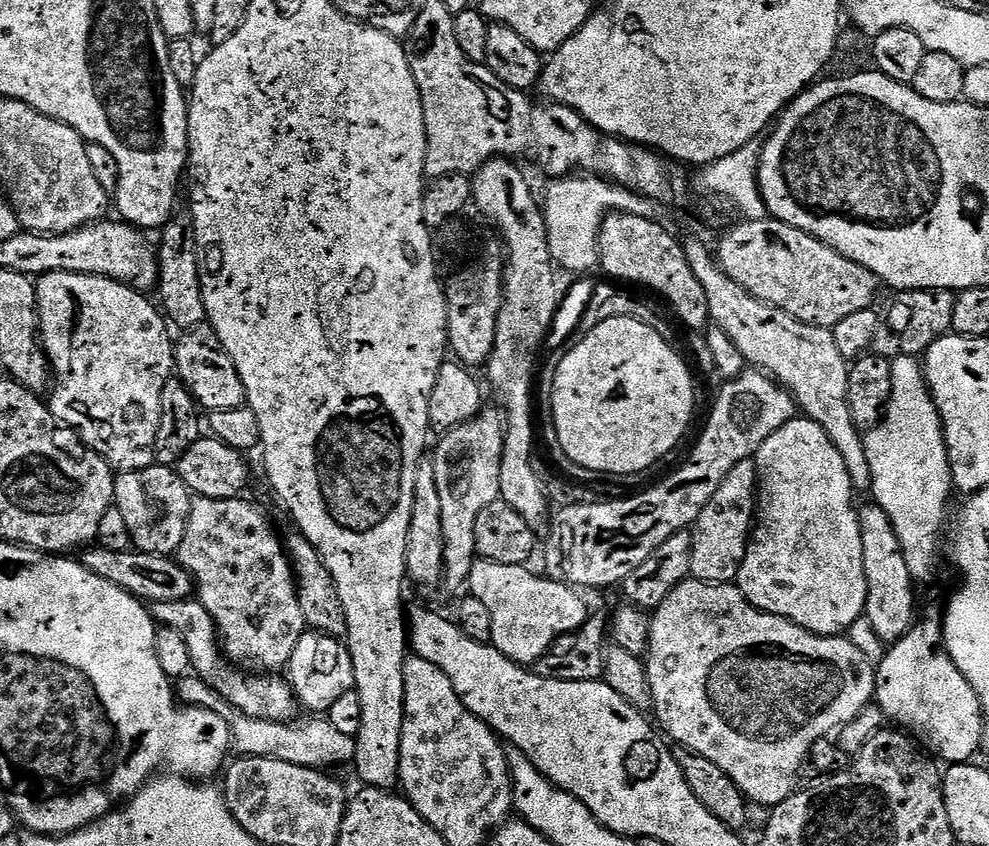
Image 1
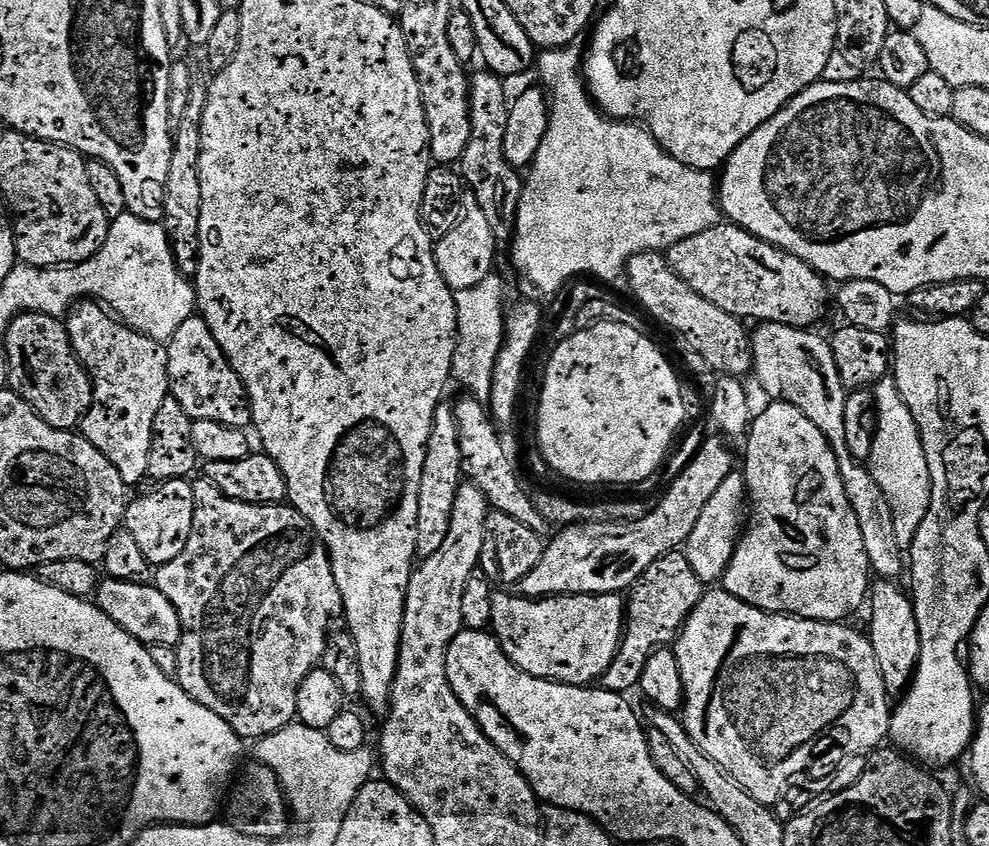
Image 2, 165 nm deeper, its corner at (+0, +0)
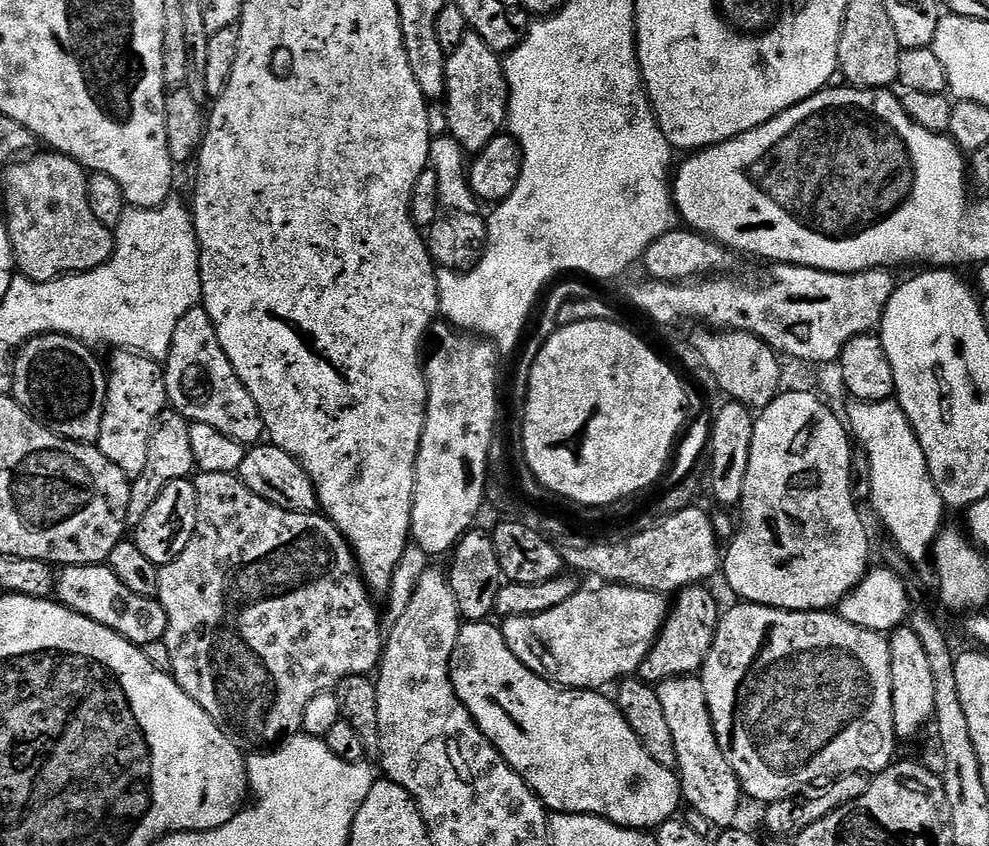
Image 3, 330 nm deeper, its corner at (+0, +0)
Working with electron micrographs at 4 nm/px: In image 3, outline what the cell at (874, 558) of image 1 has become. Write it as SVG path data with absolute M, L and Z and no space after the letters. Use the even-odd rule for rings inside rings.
M901 626L887 637L890 650L890 686L892 687L892 705L894 706L894 730L901 741L912 740L924 727L929 727L934 716L934 677L930 671L930 658L922 650L922 638L911 627Z

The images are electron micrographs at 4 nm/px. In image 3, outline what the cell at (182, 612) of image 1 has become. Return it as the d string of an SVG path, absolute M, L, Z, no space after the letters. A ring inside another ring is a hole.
M74 564L59 569L56 577L55 599L71 612L82 614L110 630L114 630L130 643L143 646L164 639L166 610L159 599L126 590L122 582L104 564Z

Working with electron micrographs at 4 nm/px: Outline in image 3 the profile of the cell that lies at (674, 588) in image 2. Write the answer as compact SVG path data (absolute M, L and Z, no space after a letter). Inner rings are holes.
M696 583L679 590L675 597L676 604L674 600L656 641L640 663L638 676L645 684L655 686L670 678L695 676L704 667L722 615L722 607L720 608L719 602L716 601L715 594L706 587L708 586L703 583Z

